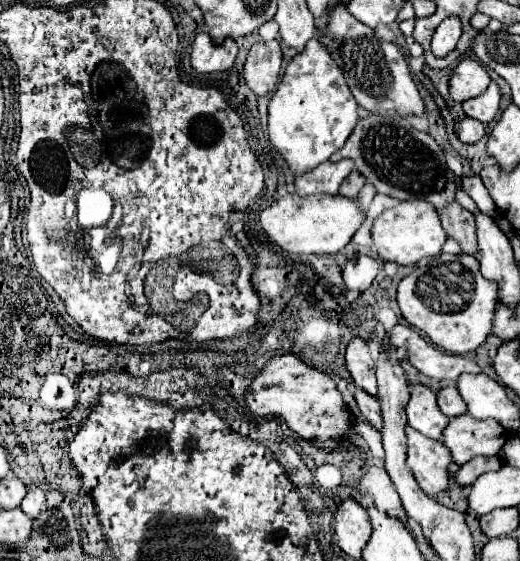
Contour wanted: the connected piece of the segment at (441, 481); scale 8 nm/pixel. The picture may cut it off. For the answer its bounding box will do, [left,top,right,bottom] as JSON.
[405,426,451,498]

